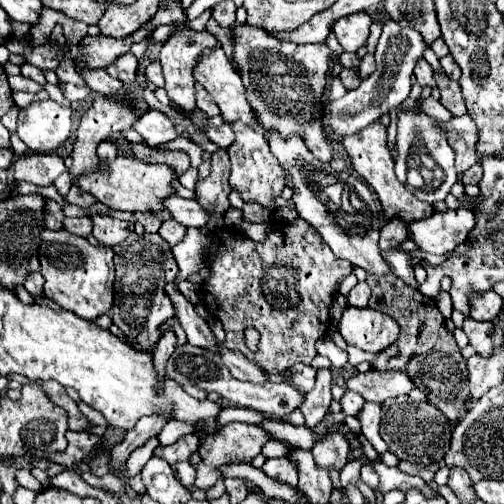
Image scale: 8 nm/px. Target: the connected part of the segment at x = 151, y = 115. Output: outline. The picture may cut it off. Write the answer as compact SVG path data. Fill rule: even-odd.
M148 110L144 116L140 116L134 122L134 130L150 144L162 144L162 142L170 142L178 136L174 124L170 122L170 118L166 114L162 114L160 110Z

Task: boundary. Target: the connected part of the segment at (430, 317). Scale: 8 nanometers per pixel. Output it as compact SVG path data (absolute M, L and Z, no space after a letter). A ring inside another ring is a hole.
M366 272L366 282L372 288L372 296L368 306L372 310L380 310L394 318L400 326L400 338L380 354L376 354L370 364L374 370L398 370L404 372L418 390L422 390L432 406L436 406L450 422L458 422L470 410L470 386L468 386L468 366L460 354L460 348L446 328L446 322L436 310L432 298L414 290L400 278L392 274L376 274ZM410 342L410 348L406 348Z

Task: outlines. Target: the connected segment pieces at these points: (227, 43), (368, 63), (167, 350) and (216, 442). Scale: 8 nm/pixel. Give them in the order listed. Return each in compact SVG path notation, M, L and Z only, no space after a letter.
M208 20L204 30L210 32L222 44L224 52L228 52L228 58L232 58L232 34L228 34L228 28L222 28L216 20Z
M366 54L366 56L362 58L362 64L358 66L358 74L360 74L362 78L368 78L368 76L370 76L374 70L376 70L374 56L372 56L372 54Z
M168 328L162 332L162 336L154 348L154 362L156 362L156 368L160 370L160 374L164 374L164 362L170 358L174 348L176 348L176 334L172 328Z
M242 422L226 424L224 430L220 430L220 434L216 434L216 438L208 438L208 442L204 442L204 446L200 446L202 462L196 468L196 488L206 490L206 488L214 486L216 480L220 480L218 468L222 464L250 462L254 456L258 456L262 452L264 444L270 440L272 440L272 434L268 434L262 426L250 426L250 424L242 424Z

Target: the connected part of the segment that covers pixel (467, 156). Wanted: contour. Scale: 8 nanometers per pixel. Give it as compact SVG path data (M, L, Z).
M466 114L466 116L454 118L452 122L444 124L444 128L448 130L448 142L452 142L454 152L456 152L458 174L462 174L470 166L478 164L480 162L480 152L476 150L476 144L478 144L476 122L472 122L472 118Z

